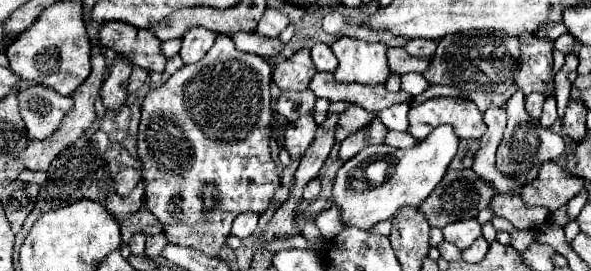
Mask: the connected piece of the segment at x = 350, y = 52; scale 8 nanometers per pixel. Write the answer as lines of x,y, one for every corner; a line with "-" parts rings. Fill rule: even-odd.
339,37
331,43
339,65
335,69
335,79
341,83
365,83
375,85
389,77
387,69
387,45
367,43
353,37

